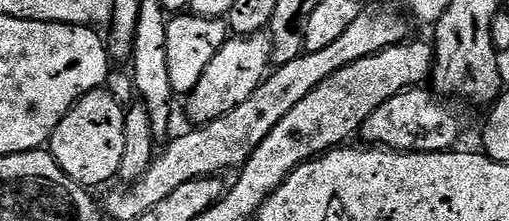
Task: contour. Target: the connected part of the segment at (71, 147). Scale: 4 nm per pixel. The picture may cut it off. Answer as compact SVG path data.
M108 88L91 90L76 101L68 115L58 124L50 139L52 159L68 178L85 188L100 186L120 173L122 148L126 148L124 116L126 110Z

